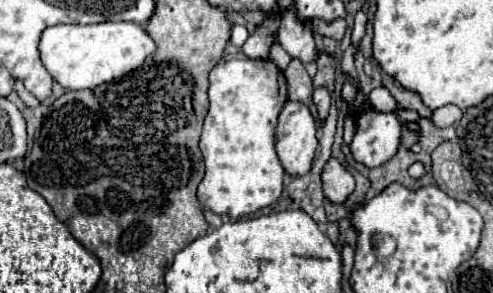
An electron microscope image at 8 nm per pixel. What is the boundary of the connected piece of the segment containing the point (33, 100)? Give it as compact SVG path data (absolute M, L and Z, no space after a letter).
M16 80L16 92L18 92L18 96L20 96L20 100L26 104L26 106L30 106L30 108L36 108L38 104L40 104L40 100L36 98L36 96L32 96L26 88L24 88L24 84L20 82L20 80Z

